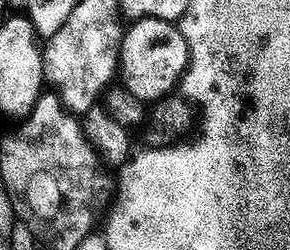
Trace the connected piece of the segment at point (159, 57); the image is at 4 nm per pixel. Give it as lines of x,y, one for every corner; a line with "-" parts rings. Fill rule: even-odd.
140,19
131,22
122,36
120,83
128,93
143,101
166,98
179,86
188,70
190,47
169,19

